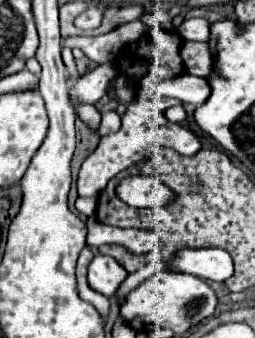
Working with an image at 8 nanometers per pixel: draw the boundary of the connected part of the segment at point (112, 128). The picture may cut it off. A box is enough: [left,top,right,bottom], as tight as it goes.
[100,112,120,136]

